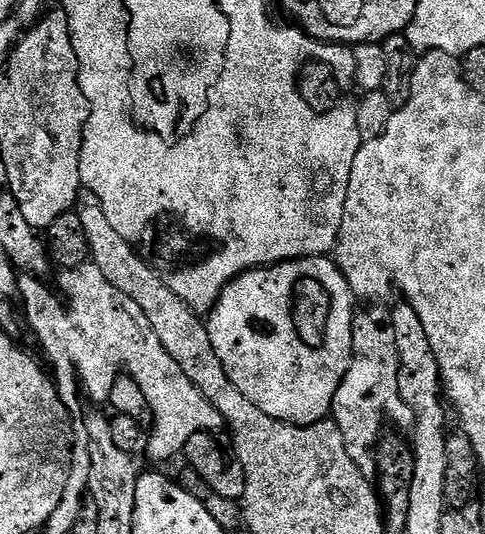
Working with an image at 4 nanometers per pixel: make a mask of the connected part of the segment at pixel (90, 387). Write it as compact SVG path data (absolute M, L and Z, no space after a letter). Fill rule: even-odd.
M91 263L63 270L59 275L60 289L68 305L63 305L40 282L43 280L39 276L24 275L18 281L18 297L24 300L28 325L52 360L51 372L57 386L71 383L73 365L85 393L102 405L107 402L117 377L123 373L133 377L138 387L142 387L152 412L153 429L149 439L147 436L144 451L158 463L183 454L190 435L216 433L225 428L222 415L184 377L178 363L170 359L166 347L162 347L162 339L154 335L150 319L142 315L134 299L122 295Z

